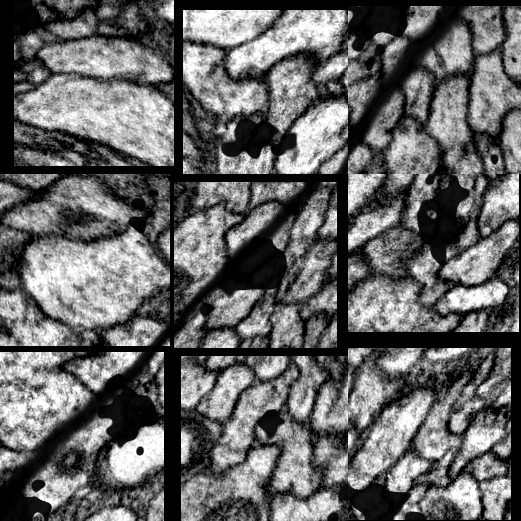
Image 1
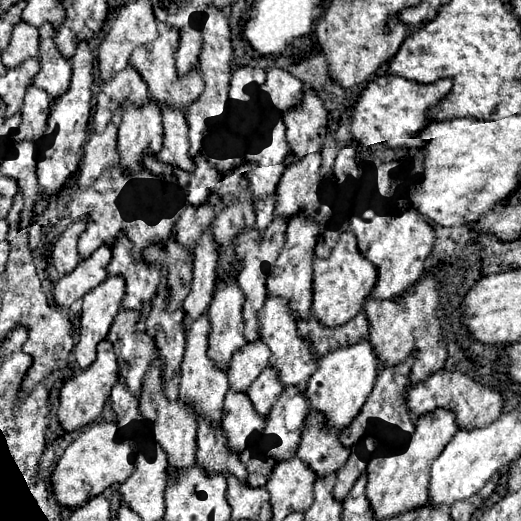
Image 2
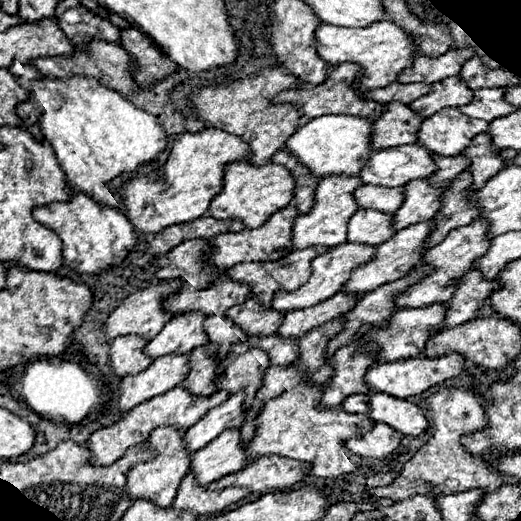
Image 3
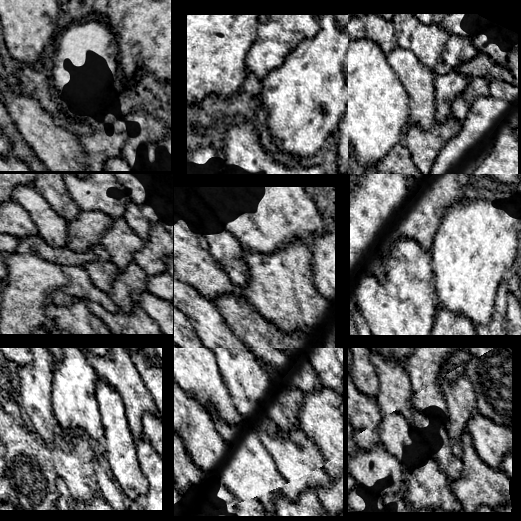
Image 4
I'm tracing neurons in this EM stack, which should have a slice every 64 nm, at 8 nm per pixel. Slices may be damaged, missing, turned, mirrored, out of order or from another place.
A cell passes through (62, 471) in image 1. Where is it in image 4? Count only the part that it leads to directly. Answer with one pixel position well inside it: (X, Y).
(198, 45)

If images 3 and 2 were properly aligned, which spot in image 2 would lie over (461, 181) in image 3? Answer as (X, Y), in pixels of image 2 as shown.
(241, 457)

